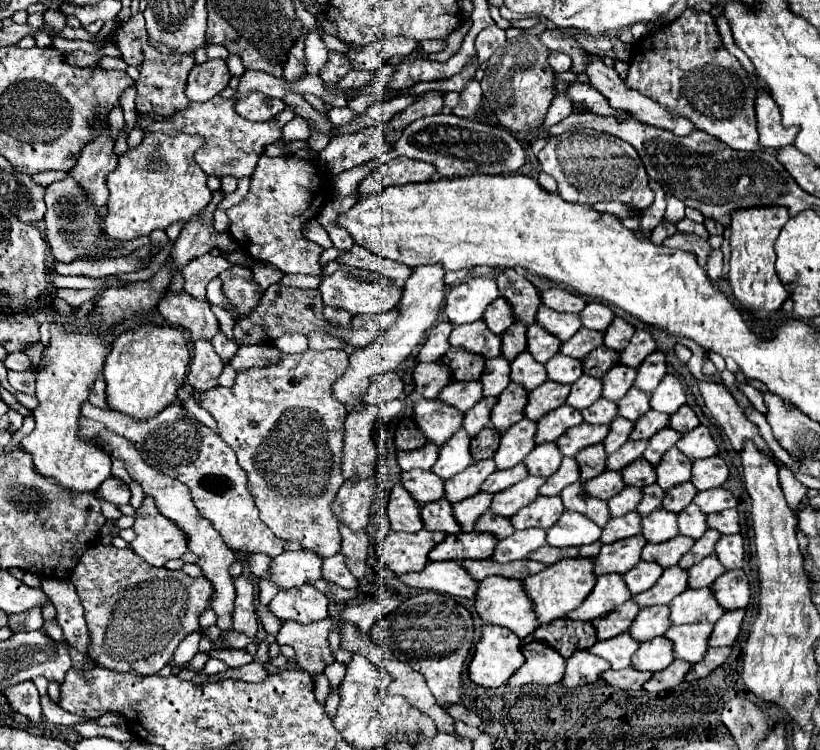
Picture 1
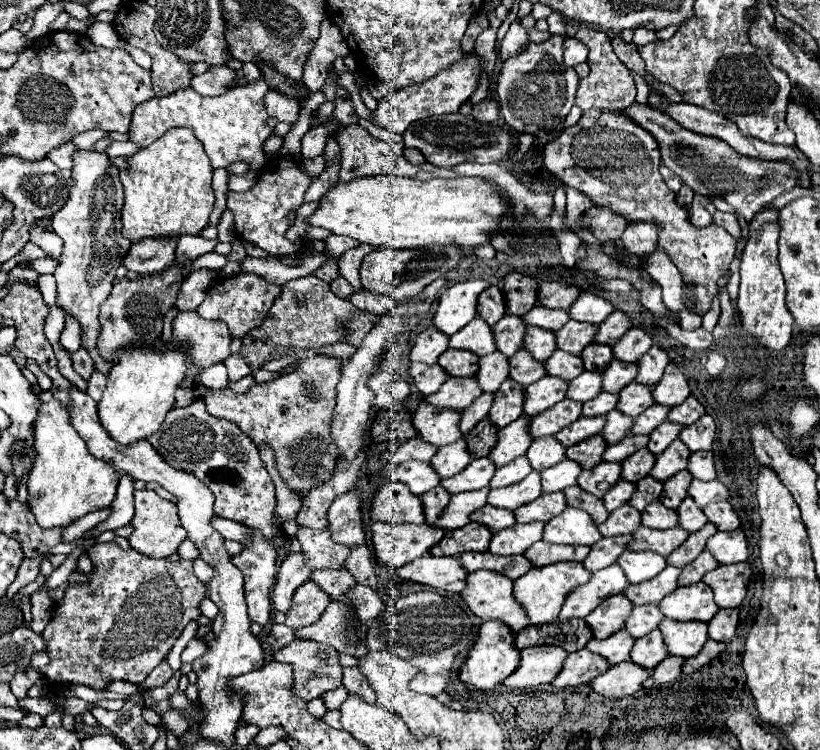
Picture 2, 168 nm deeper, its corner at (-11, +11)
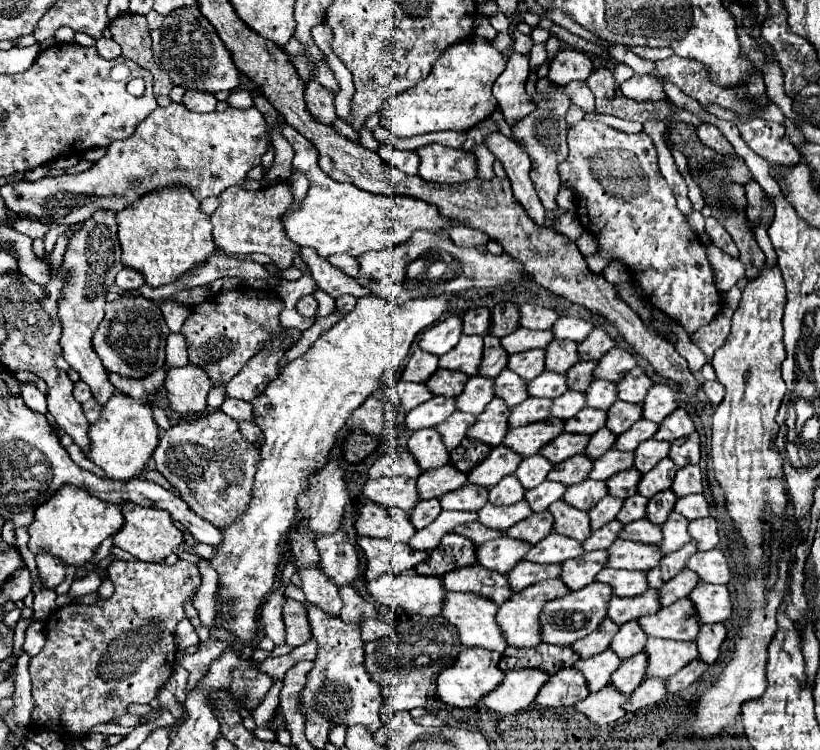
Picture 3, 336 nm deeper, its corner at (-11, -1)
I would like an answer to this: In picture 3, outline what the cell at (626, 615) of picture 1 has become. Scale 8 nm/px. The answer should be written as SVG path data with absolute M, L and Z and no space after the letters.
M605 617L599 625L599 629L595 629L595 633L589 633L587 637L575 641L571 647L579 653L579 657L589 659L593 655L603 653L605 649L609 649L611 639L615 637L615 633L619 631L619 625L615 625L613 621L609 621L609 617Z

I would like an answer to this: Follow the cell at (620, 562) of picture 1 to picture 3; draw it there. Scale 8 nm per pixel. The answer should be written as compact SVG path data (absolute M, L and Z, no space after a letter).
M591 551L583 557L577 557L575 561L563 563L563 577L561 581L567 583L569 589L583 589L589 583L595 581L597 573L607 565L609 553L607 551Z

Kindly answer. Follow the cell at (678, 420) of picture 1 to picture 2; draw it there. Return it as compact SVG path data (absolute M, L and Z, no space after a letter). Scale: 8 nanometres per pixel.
M689 395L687 397L687 401L683 401L681 405L677 405L677 407L673 407L671 409L671 413L669 413L669 421L671 423L679 423L679 425L691 425L691 423L695 423L701 415L705 415L705 409L703 409L703 405L693 397L693 395Z

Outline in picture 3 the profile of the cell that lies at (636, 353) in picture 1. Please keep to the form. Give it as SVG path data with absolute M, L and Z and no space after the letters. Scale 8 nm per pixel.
M613 347L611 351L607 351L603 355L603 359L599 361L597 369L595 369L595 379L607 379L607 381L621 381L633 367L637 365L633 353L629 353L627 349L621 347Z

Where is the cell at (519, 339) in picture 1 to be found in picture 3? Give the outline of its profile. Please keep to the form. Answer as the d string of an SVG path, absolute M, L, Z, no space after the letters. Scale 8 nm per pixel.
M487 335L485 337L485 353L483 353L481 375L497 377L503 369L507 369L507 359L509 359L509 355L503 353L501 339L495 335Z

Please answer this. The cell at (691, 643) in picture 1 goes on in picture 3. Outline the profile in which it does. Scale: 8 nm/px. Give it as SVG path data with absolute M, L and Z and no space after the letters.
M649 637L645 645L645 653L649 657L647 677L671 677L681 671L691 661L699 659L695 641L673 641Z

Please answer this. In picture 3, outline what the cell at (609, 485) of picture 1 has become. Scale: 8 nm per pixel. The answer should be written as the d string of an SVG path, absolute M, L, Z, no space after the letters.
M587 479L587 481L581 481L579 485L567 487L567 493L563 495L563 501L567 501L569 505L573 505L581 511L589 511L605 495L607 495L607 483L605 481Z

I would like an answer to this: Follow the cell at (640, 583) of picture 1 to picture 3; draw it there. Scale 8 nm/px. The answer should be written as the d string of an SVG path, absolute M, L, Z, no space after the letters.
M605 567L599 573L597 581L609 583L613 587L613 593L619 597L635 597L649 589L645 571L623 571L623 569Z

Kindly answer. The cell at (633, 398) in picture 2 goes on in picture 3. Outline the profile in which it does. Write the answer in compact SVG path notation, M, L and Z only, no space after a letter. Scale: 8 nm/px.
M617 399L611 409L607 411L607 427L615 433L621 435L625 433L633 423L643 419L643 407L637 403L627 403Z

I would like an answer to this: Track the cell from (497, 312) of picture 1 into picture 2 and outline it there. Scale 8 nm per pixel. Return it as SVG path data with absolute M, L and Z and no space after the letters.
M487 287L479 295L477 315L483 321L487 321L491 327L505 315L505 301L503 301L503 293L501 293L499 287Z

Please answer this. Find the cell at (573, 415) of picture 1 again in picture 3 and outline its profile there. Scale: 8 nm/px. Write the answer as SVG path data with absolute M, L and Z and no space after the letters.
M555 417L527 427L515 427L515 429L509 429L507 437L503 439L503 445L515 449L521 457L531 457L539 453L541 447L545 447L557 435L561 435L563 427L565 427L565 421Z

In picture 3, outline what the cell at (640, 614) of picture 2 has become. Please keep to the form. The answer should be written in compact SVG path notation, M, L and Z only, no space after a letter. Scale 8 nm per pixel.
M629 621L613 637L611 649L621 659L629 659L629 657L637 655L639 651L643 651L645 649L645 643L647 643L647 633L639 627L639 621Z

